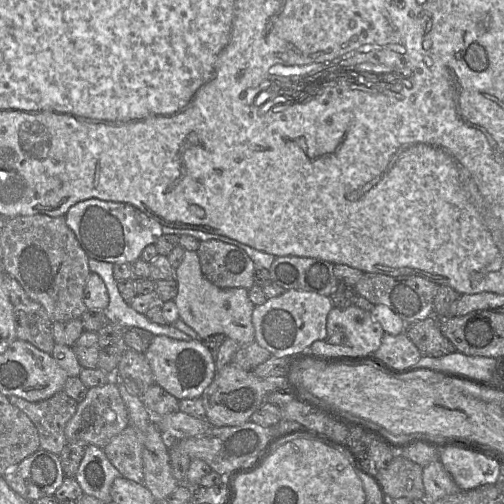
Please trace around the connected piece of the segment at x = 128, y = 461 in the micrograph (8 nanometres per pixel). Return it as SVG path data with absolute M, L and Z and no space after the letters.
M128 425L102 449L123 478L143 483L143 444L144 435L138 429Z

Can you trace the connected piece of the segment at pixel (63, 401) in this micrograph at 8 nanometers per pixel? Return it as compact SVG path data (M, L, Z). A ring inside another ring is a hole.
M64 391L38 402L29 402L17 396L10 396L9 401L22 410L36 426L40 448L59 456L67 444L65 427L75 414L78 403Z

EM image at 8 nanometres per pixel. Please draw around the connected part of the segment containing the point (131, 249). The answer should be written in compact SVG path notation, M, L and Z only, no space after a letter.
M90 198L69 208L65 214L68 227L89 258L115 263L132 263L143 249L163 235L162 225L131 204Z

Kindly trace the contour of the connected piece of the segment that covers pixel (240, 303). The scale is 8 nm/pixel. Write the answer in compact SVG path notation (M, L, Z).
M190 250L184 251L183 259L174 271L174 278L177 282L177 295L173 301L178 308L179 318L197 333L197 338L223 334L239 345L255 341L252 323L254 304L247 289L222 289L215 286L203 275L196 251Z

